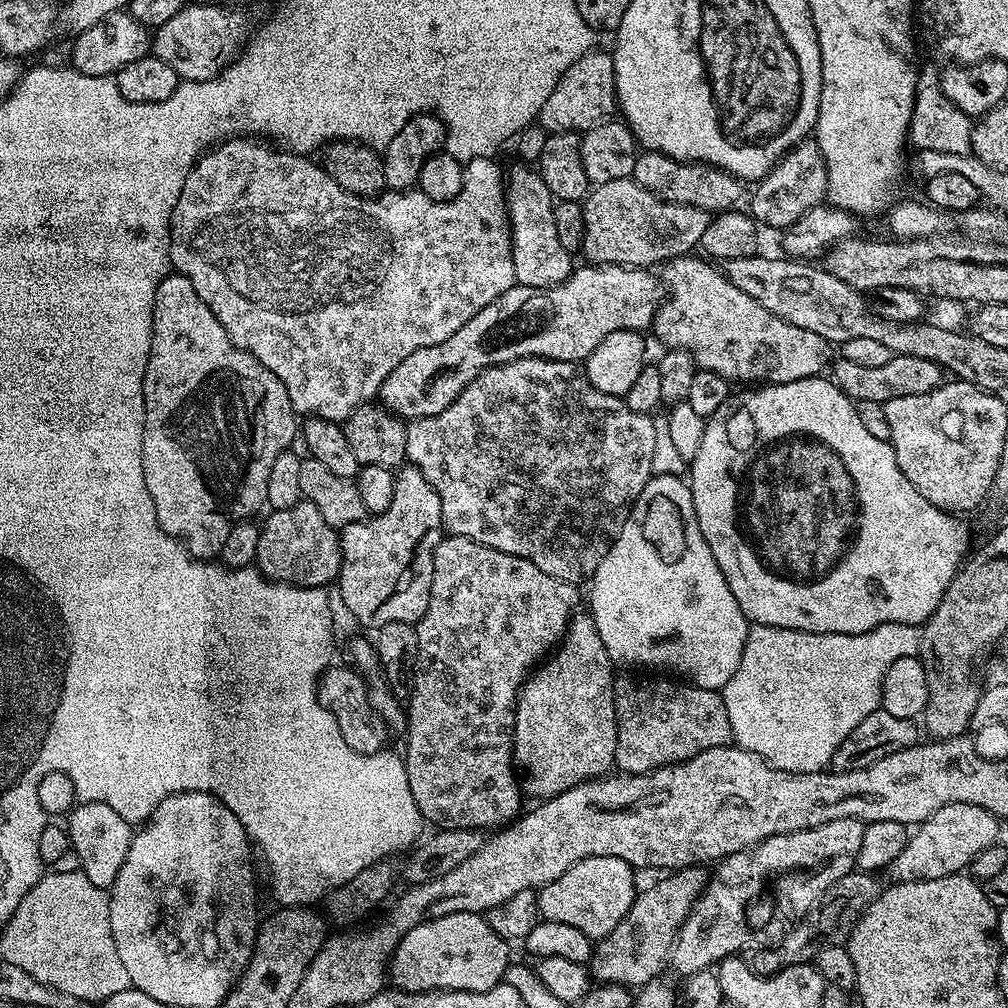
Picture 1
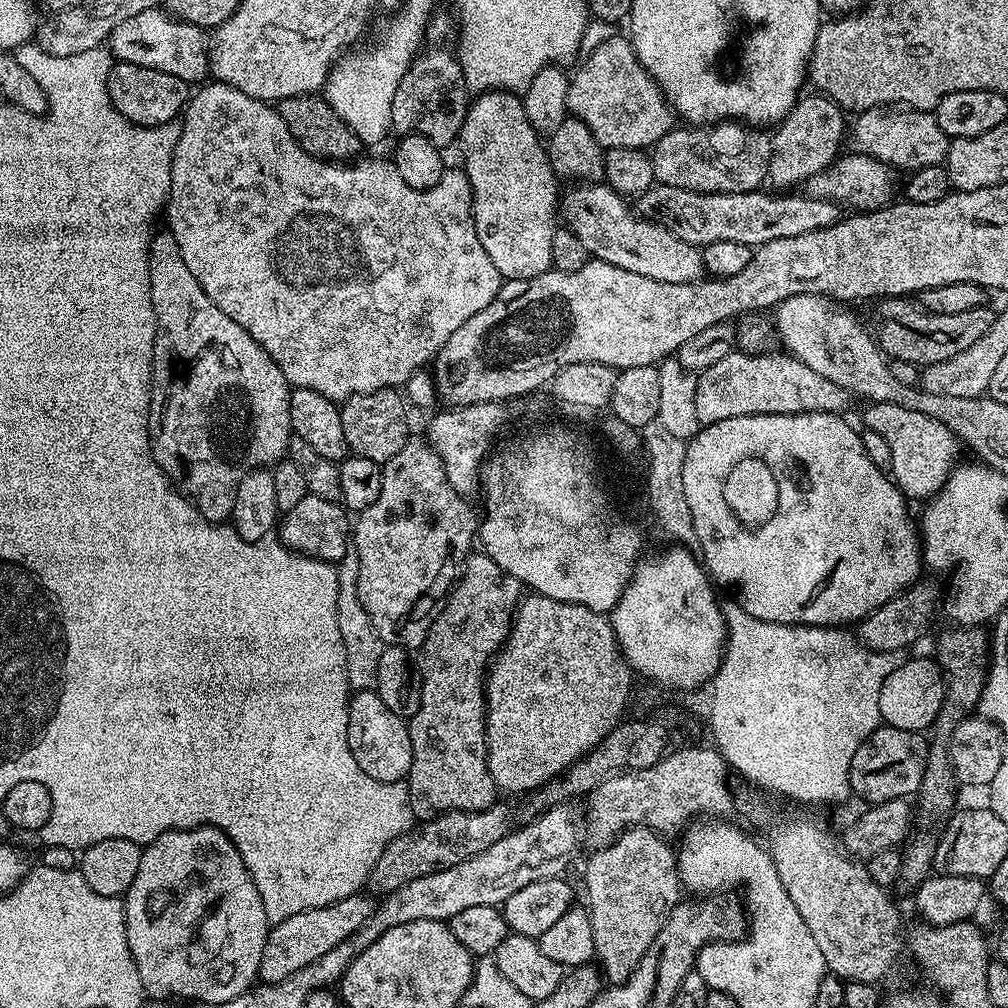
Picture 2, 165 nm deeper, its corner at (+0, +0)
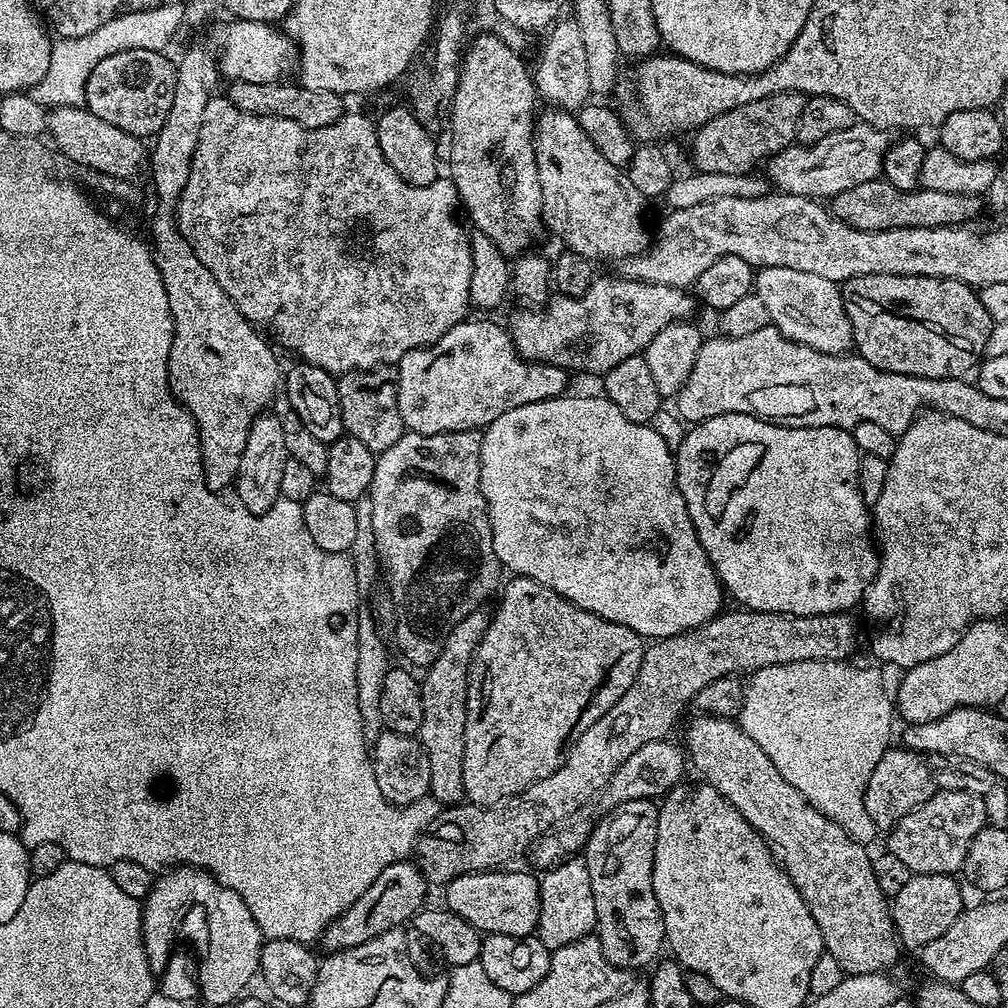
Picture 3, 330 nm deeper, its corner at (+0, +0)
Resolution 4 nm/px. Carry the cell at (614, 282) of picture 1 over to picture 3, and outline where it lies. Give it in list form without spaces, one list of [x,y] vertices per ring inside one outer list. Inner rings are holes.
[[[600,274],[580,297],[556,294],[543,306],[520,306],[506,320],[506,327],[523,360],[553,364],[573,373],[603,374],[618,366],[618,362],[641,355],[662,326],[673,324],[675,320],[688,320],[695,308],[698,304],[691,291],[629,280],[623,274]]]

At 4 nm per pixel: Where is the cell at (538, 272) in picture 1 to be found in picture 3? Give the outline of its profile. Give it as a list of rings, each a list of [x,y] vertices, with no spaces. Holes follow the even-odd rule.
[[[480,36],[472,44],[472,49],[465,51],[460,65],[460,77],[456,80],[456,93],[452,96],[450,113],[452,112],[452,137],[448,140],[448,164],[446,160],[446,172],[450,177],[459,203],[468,211],[468,216],[472,219],[472,224],[476,227],[475,231],[479,235],[490,238],[494,246],[505,258],[515,258],[527,253],[533,247],[536,235],[542,232],[542,182],[538,182],[538,164],[536,162],[536,122],[534,117],[537,115],[538,93],[536,82],[530,68],[524,65],[524,60],[520,57],[521,53],[517,49],[511,48],[509,44],[499,36]]]

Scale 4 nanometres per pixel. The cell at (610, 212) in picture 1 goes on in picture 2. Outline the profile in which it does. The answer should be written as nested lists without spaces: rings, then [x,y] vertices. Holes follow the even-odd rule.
[[[653,183],[638,197],[638,208],[649,218],[655,217],[655,212],[661,212],[664,215],[663,223],[671,232],[678,234],[682,242],[697,246],[710,242],[742,242],[749,246],[759,246],[774,242],[774,238],[810,234],[810,230],[822,230],[841,219],[841,209],[830,200],[815,200],[803,194],[773,194],[764,191],[706,194]]]

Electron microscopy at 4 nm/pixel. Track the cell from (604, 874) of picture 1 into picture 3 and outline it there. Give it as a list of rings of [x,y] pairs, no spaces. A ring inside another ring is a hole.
[[[487,870],[466,873],[455,877],[446,885],[445,907],[449,912],[457,912],[470,926],[474,926],[481,934],[510,934],[511,936],[531,936],[536,931],[538,914],[540,913],[540,882],[528,872],[504,872],[508,870]]]

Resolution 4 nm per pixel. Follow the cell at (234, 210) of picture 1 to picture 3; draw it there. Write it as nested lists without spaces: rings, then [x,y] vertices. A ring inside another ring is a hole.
[[[216,94],[213,95],[210,102],[206,102],[206,111],[202,113],[202,130],[198,133],[198,150],[194,150],[194,162],[190,166],[190,179],[186,181],[186,186],[182,190],[180,199],[176,202],[176,221],[180,227],[180,232],[186,238],[186,242],[190,242],[190,246],[194,250],[198,262],[202,262],[202,266],[206,266],[206,270],[210,270],[210,274],[214,274],[218,286],[222,286],[222,290],[226,290],[226,294],[234,302],[234,306],[238,306],[240,313],[251,324],[255,324],[261,329],[273,328],[280,335],[281,342],[290,351],[297,352],[300,355],[297,357],[301,361],[313,364],[319,368],[325,368],[326,371],[331,372],[333,376],[339,378],[346,372],[355,372],[362,368],[378,368],[382,364],[399,365],[400,359],[406,354],[410,354],[410,350],[425,348],[434,342],[438,342],[438,338],[442,338],[442,334],[446,334],[446,330],[450,330],[456,324],[461,324],[469,315],[468,308],[470,309],[470,301],[472,299],[472,295],[470,294],[470,286],[472,285],[472,241],[469,233],[464,233],[463,226],[456,221],[456,208],[458,212],[458,197],[451,179],[437,178],[434,182],[430,182],[430,186],[410,186],[407,184],[394,170],[394,166],[390,166],[390,162],[386,162],[386,154],[382,154],[382,146],[378,146],[378,134],[376,133],[375,123],[371,119],[367,120],[360,112],[348,110],[345,111],[344,115],[339,116],[330,126],[304,128],[298,122],[287,120],[286,118],[246,114],[242,110],[235,108],[228,101],[227,95]]]

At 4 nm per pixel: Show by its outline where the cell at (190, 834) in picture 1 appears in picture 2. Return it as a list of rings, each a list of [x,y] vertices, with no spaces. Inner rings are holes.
[[[215,826],[175,828],[143,845],[138,872],[122,899],[130,954],[151,999],[185,996],[214,1006],[238,998],[257,983],[270,921],[266,918],[264,896],[258,894],[246,864],[234,842]]]

